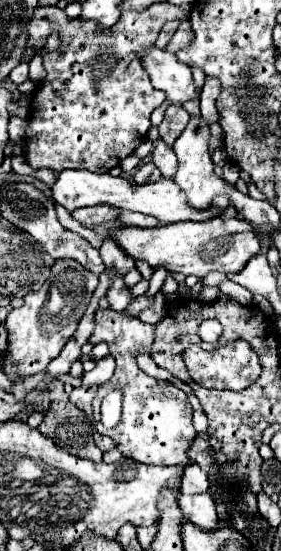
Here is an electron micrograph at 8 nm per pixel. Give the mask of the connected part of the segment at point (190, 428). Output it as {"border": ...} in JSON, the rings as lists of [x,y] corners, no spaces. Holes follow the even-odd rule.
{"border":[[[112,309],[96,311],[96,327],[88,341],[94,345],[106,341],[110,345],[110,355],[114,355],[116,359],[116,371],[114,377],[98,389],[98,395],[94,399],[94,425],[100,435],[108,435],[116,441],[116,447],[124,457],[152,465],[174,465],[179,468],[181,476],[181,469],[188,463],[186,449],[196,437],[188,397],[182,389],[166,381],[146,377],[138,369],[134,359],[140,349],[150,349],[150,343],[154,341],[154,327],[156,325],[146,325],[140,319],[130,319],[124,311],[122,313],[116,313]],[[110,389],[122,391],[122,419],[114,429],[106,429],[100,423],[100,403]]]}

